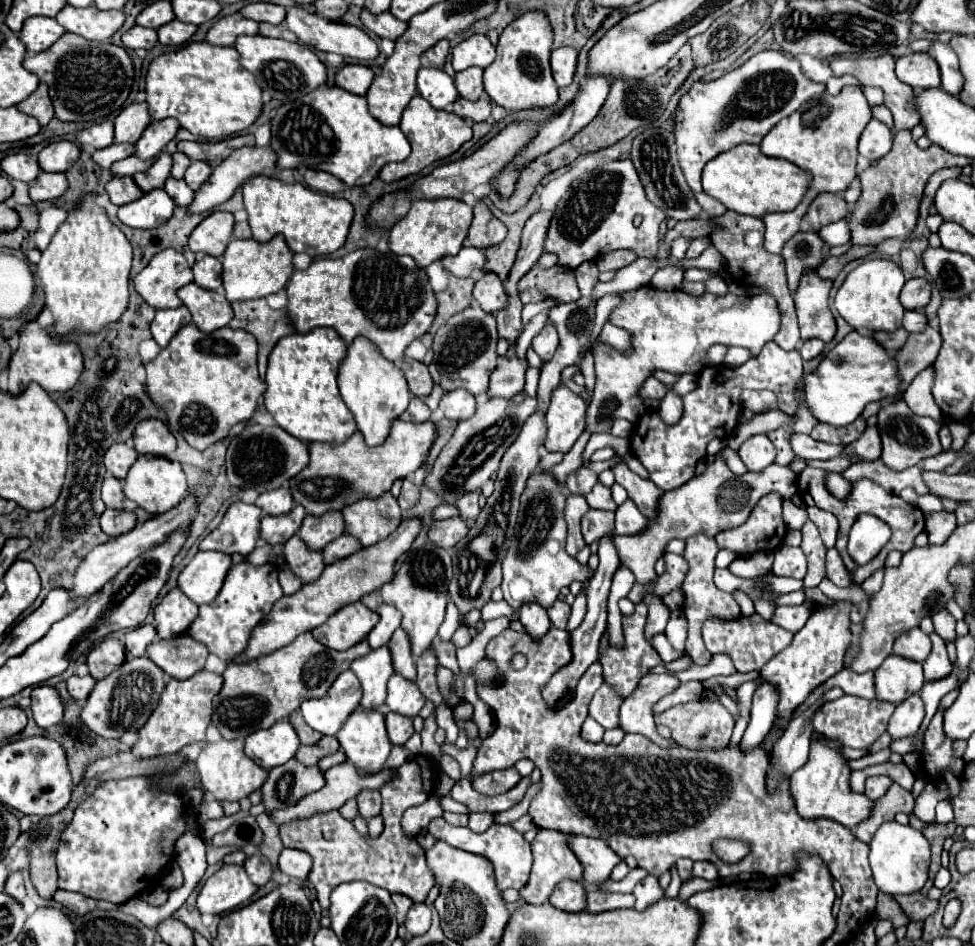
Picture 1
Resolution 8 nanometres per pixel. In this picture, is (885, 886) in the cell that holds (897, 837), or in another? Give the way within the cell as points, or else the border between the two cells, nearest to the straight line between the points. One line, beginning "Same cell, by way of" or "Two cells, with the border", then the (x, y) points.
Same cell, by way of (895, 862)

